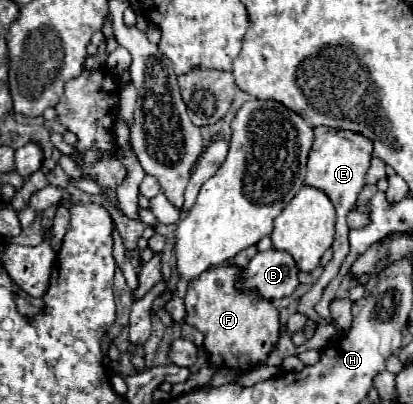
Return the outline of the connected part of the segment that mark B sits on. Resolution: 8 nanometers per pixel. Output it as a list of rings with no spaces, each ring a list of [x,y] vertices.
[[[270,248],[258,252],[242,270],[240,288],[258,290],[264,298],[284,298],[298,288],[298,266],[288,252]]]

